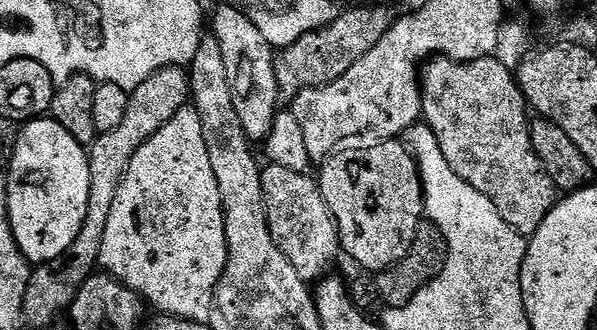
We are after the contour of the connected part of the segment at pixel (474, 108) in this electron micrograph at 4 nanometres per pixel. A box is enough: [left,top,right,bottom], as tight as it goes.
[420,56,556,236]

